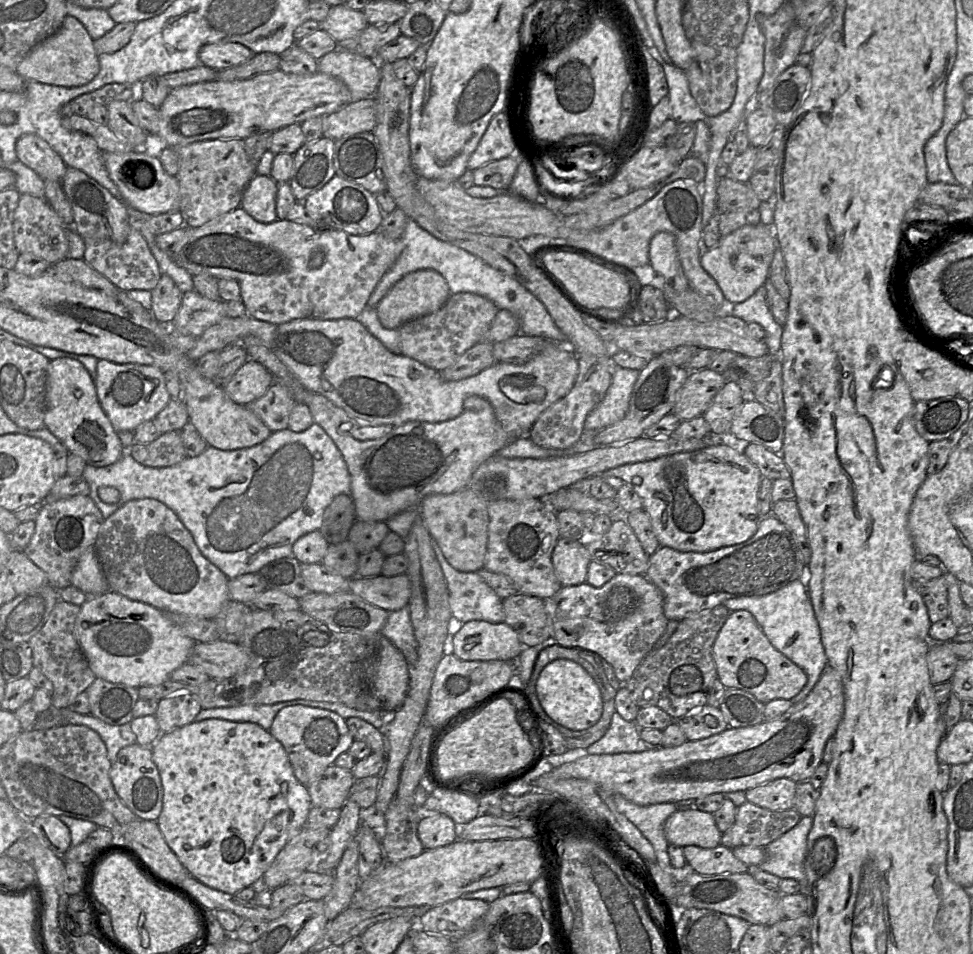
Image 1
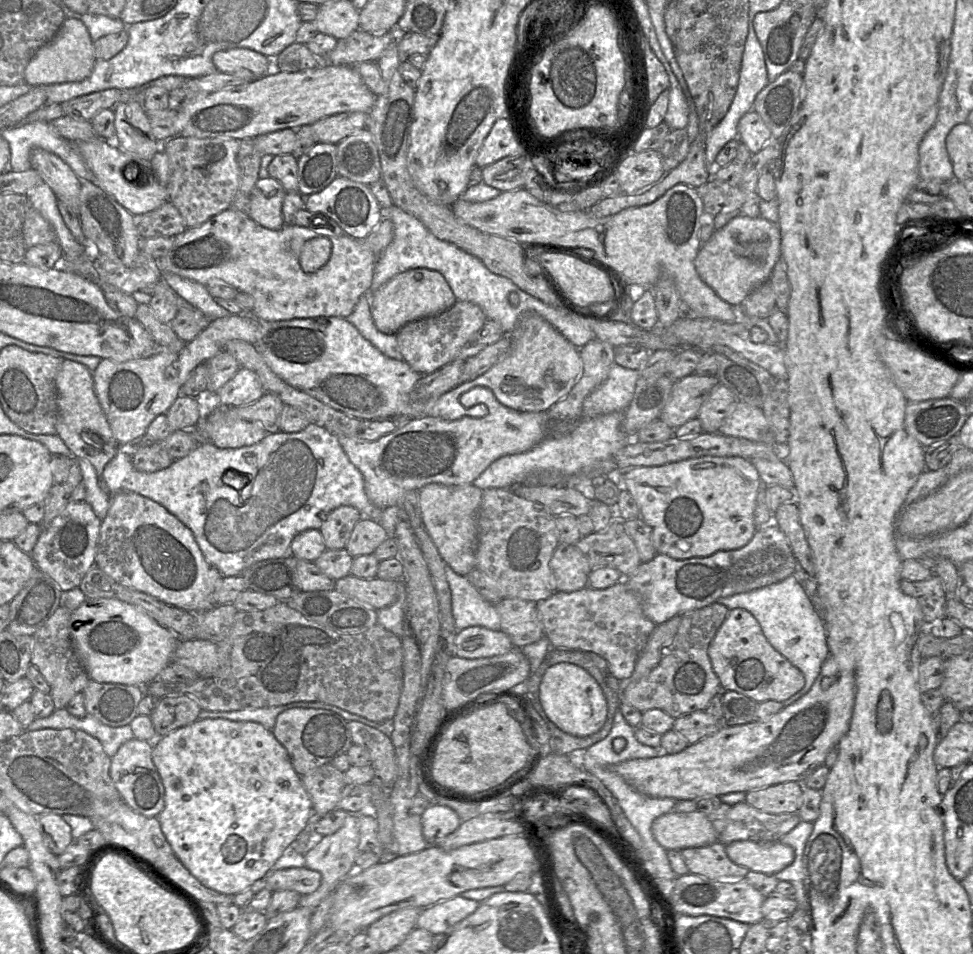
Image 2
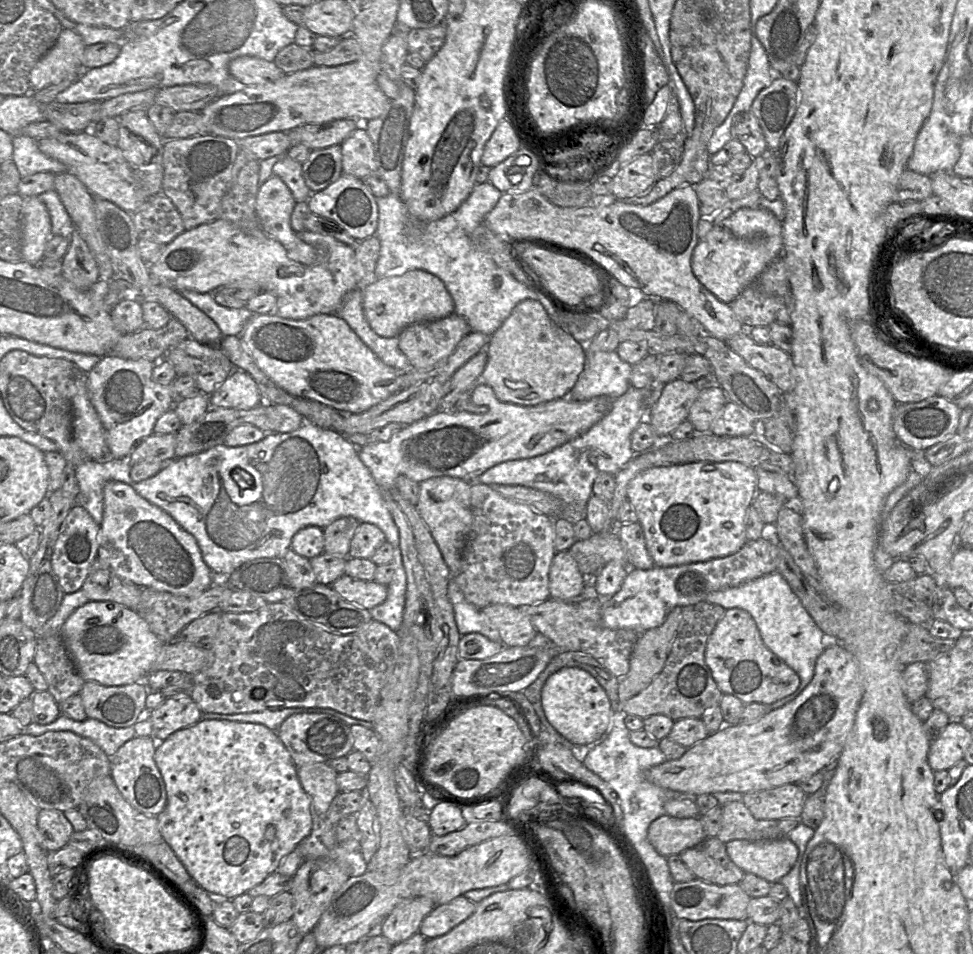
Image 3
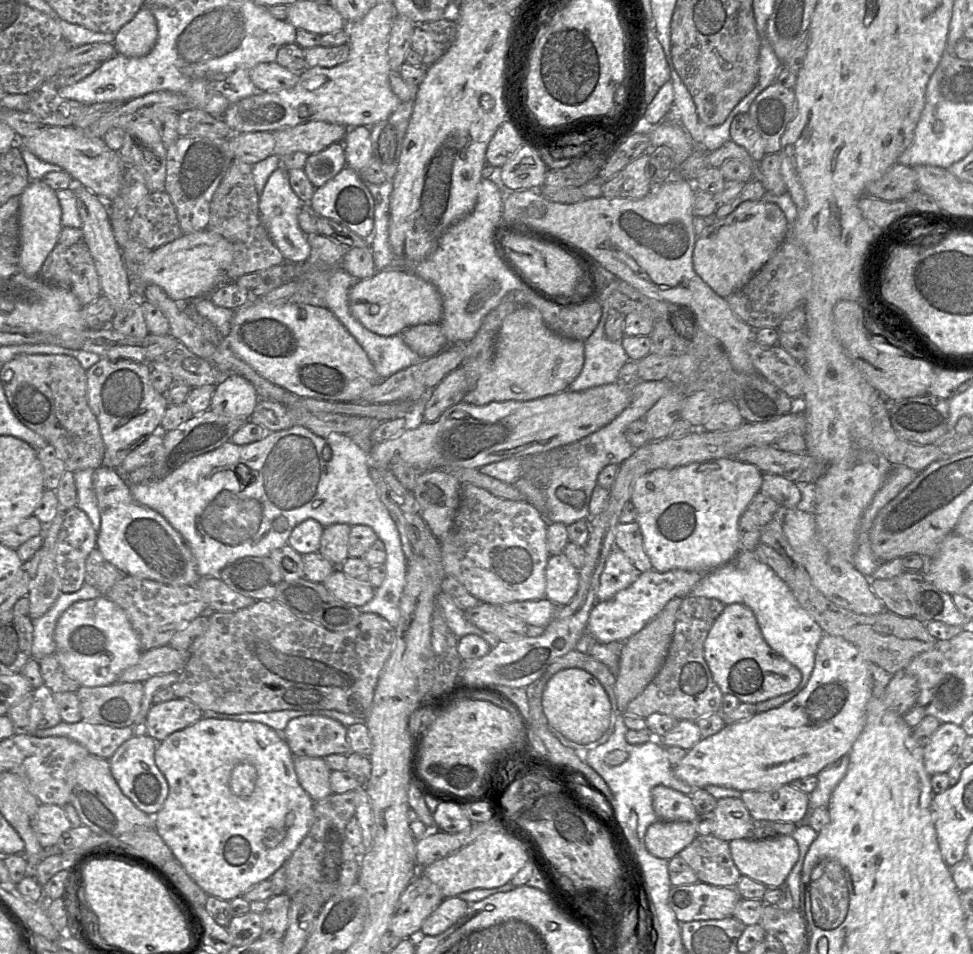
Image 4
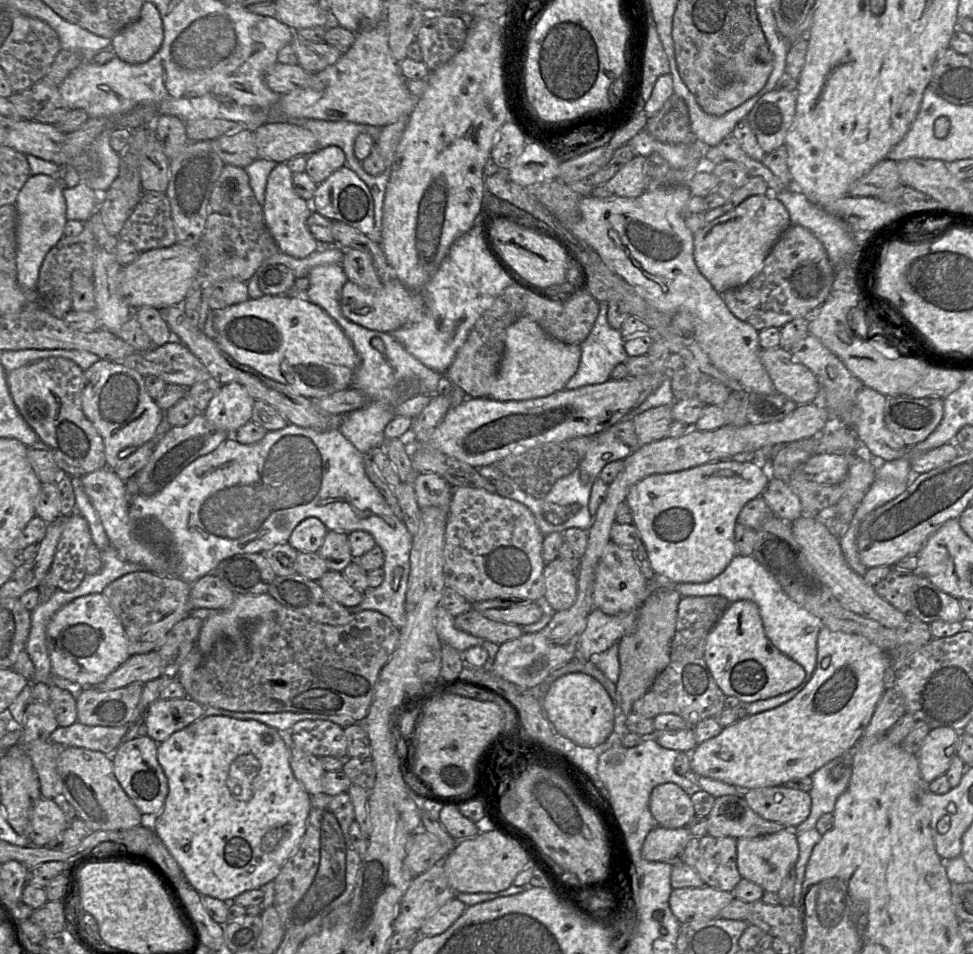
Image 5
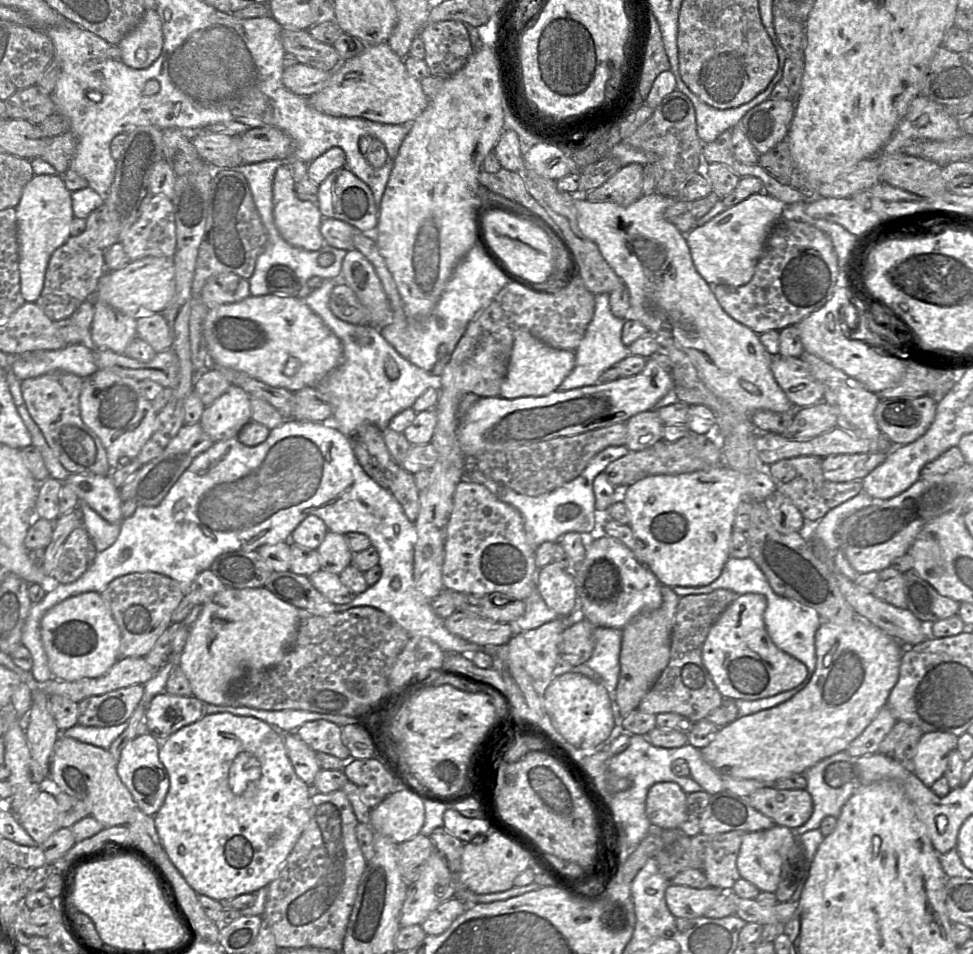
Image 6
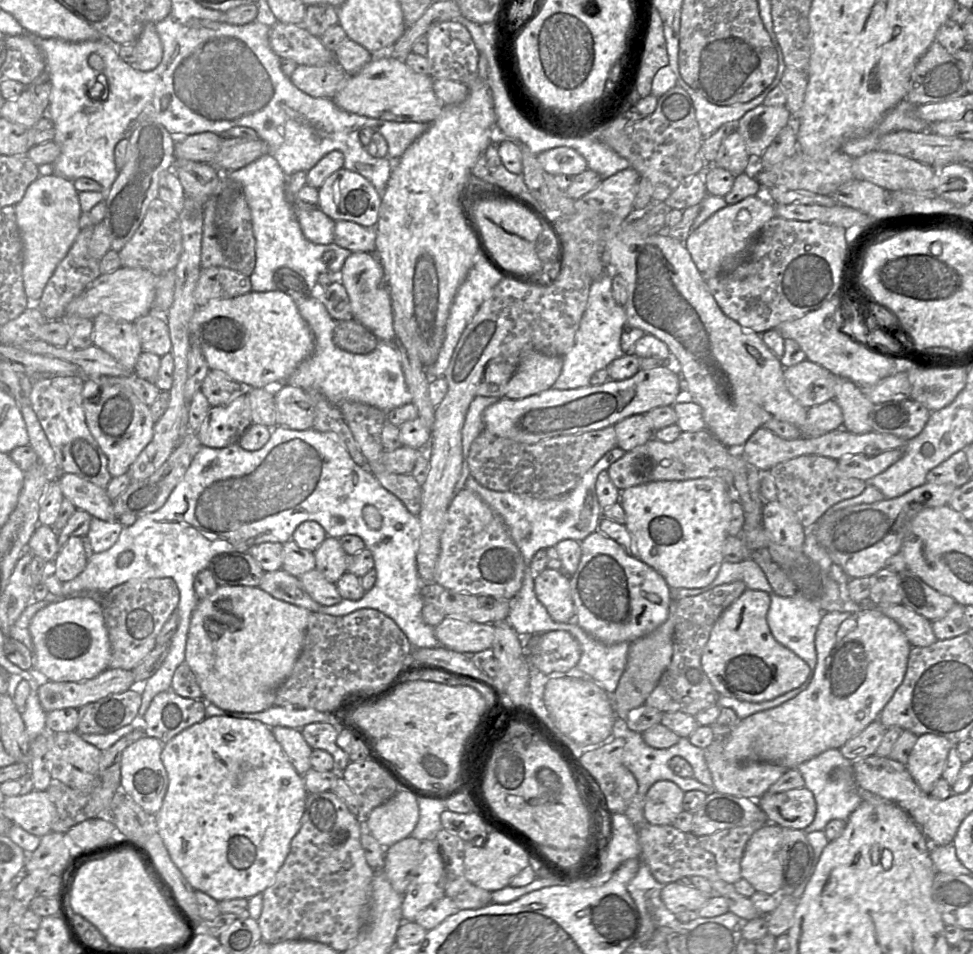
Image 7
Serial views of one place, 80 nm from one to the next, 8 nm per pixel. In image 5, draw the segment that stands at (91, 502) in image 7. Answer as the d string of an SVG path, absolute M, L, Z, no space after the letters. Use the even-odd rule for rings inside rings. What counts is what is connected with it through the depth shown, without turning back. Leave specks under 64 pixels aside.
M104 467L81 477L83 489L96 509L119 558L140 564L157 575L177 577L178 554L170 532L154 517L134 519L129 515L126 484L114 470Z

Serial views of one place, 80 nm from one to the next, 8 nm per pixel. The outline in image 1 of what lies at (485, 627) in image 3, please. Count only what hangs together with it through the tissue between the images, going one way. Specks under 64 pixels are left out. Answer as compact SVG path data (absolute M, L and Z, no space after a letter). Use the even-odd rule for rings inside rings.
M433 539L432 548L447 584L452 616L462 623L471 620L503 622L503 600L482 577L477 572L461 572L453 568Z

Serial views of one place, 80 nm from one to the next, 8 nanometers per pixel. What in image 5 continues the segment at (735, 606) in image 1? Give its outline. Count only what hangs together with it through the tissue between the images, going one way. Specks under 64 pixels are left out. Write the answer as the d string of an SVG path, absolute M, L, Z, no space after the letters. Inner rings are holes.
M737 554L725 570L709 582L680 583L675 585L675 589L683 597L720 595L730 603L739 600L750 600L756 603L766 636L779 651L804 668L805 678L795 689L765 700L742 704L747 715L757 714L782 705L798 694L811 679L816 668L817 638L823 625L817 617L790 599L773 576L752 555Z

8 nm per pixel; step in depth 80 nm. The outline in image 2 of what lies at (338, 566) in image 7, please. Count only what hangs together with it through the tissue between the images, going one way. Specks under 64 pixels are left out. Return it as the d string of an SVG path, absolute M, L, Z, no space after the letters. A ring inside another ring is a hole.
M342 505L329 512L319 528L327 549L342 549L362 514L353 506Z

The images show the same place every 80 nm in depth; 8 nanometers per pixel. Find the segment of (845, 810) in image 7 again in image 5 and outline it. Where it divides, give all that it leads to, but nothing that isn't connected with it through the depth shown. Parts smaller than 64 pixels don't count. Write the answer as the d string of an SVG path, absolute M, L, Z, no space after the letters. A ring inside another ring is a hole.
M852 752L833 759L812 775L811 811L805 821L794 828L796 834L815 828L821 815L832 813L837 798L846 790L850 780L850 766L852 766ZM839 763L846 765L843 776L837 780L830 778L829 772Z

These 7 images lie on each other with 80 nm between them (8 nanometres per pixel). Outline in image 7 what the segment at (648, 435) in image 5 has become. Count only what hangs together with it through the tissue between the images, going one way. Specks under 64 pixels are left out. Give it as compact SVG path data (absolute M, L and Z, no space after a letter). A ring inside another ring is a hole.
M645 414L629 416L613 427L617 436L617 446L625 452L645 444L655 433Z

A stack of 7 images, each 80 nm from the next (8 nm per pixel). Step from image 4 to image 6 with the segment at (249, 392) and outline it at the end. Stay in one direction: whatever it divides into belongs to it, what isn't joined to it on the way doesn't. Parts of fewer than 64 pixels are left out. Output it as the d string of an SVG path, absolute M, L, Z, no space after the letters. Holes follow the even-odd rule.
M231 385L211 405L205 407L199 421L214 441L236 438L251 422L251 397L239 386Z

